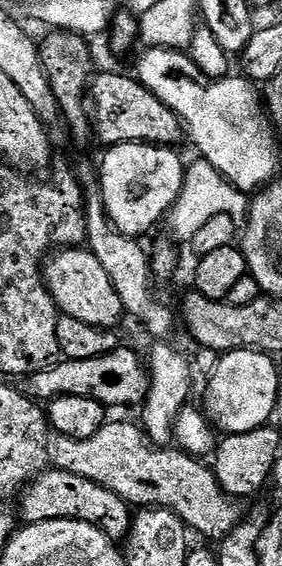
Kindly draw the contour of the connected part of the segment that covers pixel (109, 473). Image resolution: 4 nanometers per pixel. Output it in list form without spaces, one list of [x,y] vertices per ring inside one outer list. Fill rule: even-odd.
[[[107,420],[105,425],[92,435],[92,439],[72,439],[71,437],[51,436],[46,442],[46,450],[50,456],[49,464],[55,469],[63,469],[72,475],[80,475],[84,479],[92,479],[92,483],[100,483],[100,487],[108,487],[120,499],[124,499],[131,507],[149,507],[151,509],[167,509],[176,514],[186,525],[187,530],[199,533],[202,537],[211,537],[214,543],[221,542],[243,520],[244,512],[237,500],[229,497],[222,490],[216,479],[213,468],[209,464],[201,465],[197,456],[191,455],[177,447],[159,447],[146,436],[141,424],[130,421]]]

